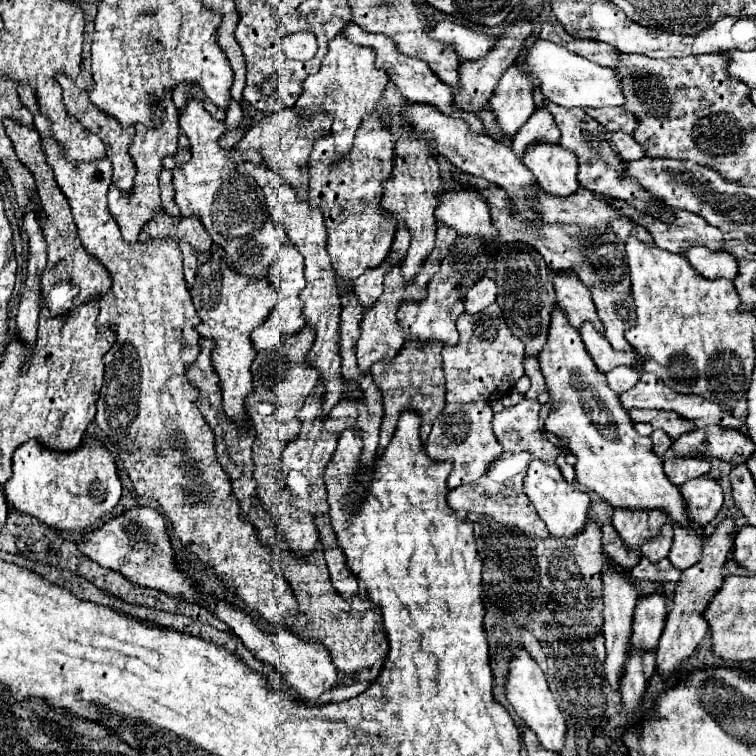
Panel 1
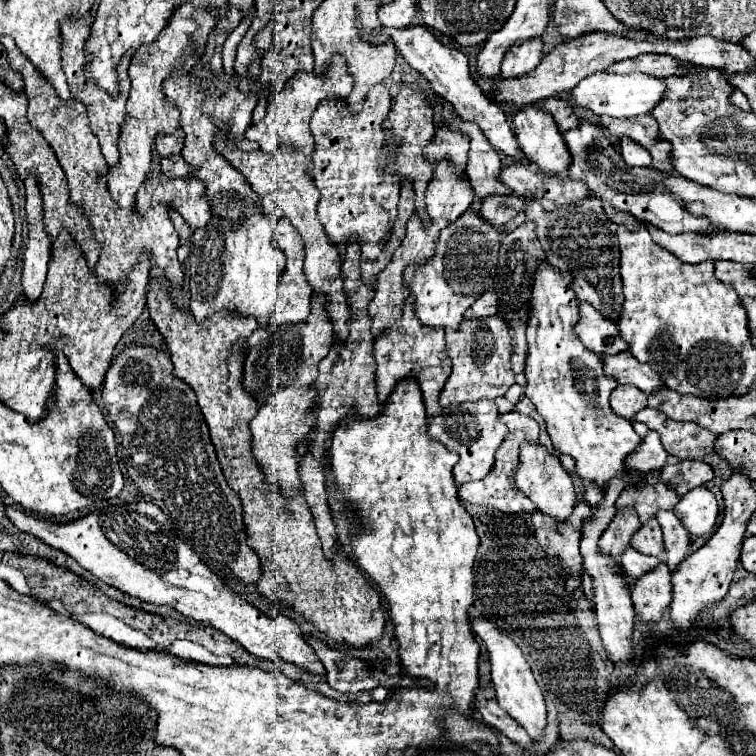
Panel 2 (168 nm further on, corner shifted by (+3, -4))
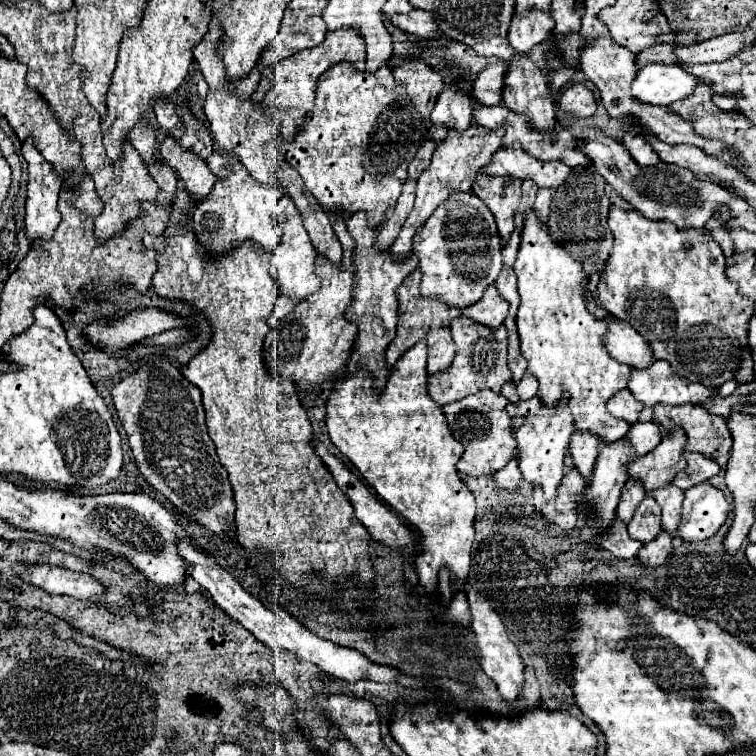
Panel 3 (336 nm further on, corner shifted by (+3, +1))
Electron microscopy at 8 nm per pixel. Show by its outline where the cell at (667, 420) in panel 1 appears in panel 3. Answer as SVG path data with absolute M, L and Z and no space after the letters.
M657 405L653 423L661 425L663 431L685 427L687 445L685 451L695 451L705 457L717 459L731 451L733 439L727 421L719 415L705 411L701 405Z

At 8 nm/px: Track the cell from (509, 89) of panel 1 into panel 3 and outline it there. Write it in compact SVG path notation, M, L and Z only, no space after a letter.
M533 11L533 15L525 15L525 17L513 17L507 39L517 51L527 53L537 43L549 39L553 25L555 25L553 17L545 15L543 11Z

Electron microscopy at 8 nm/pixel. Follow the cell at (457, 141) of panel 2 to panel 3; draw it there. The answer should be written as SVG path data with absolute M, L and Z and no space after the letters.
M453 83L445 85L441 95L437 97L437 105L431 113L431 123L433 125L445 125L447 129L457 129L465 131L471 125L471 103L469 95L461 95Z

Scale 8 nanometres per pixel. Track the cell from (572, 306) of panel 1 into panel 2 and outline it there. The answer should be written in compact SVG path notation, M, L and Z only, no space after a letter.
M579 302L579 324L575 326L575 332L579 340L595 354L617 354L627 350L625 342L621 340L619 328L613 320L601 316L597 310L591 308L591 304Z

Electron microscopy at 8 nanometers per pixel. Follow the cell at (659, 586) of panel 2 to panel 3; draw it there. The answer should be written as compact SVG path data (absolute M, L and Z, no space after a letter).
M661 531L657 535L657 539L653 539L651 543L645 543L641 547L641 553L637 553L637 557L641 559L643 565L659 567L667 561L667 557L671 553L671 541L673 541L673 535L669 535L667 531Z

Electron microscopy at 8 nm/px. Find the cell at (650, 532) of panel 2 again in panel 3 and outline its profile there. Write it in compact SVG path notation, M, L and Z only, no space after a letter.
M647 495L641 501L641 505L637 507L627 529L629 529L629 535L641 543L649 543L659 535L659 531L661 531L661 507L657 505L657 501L651 495Z

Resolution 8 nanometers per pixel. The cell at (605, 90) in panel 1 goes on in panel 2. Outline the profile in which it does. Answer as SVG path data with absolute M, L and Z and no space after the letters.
M595 72L587 76L585 80L581 80L573 90L569 90L565 98L573 102L573 106L589 110L597 116L607 114L613 118L633 118L639 114L647 114L663 98L663 94L665 94L663 80L649 74L635 72L635 74L619 76L619 74L609 74L609 72Z

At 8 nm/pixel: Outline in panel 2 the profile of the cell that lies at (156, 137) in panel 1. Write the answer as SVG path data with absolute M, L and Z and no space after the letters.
M183 4L173 12L169 24L161 32L161 36L153 44L141 48L135 54L133 62L129 64L131 90L129 90L129 98L127 98L127 118L125 118L125 124L121 128L121 138L119 138L121 160L119 160L119 168L109 170L109 194L119 204L119 208L135 206L135 194L141 188L141 184L145 184L145 180L149 178L149 172L151 172L151 156L153 156L151 152L153 152L155 138L161 134L173 134L179 128L179 112L165 98L161 84L165 78L169 78L173 74L191 70L191 66L197 62L197 56L189 56L187 62L183 62L183 56L185 56L187 48L191 46L191 42L197 46L195 54L203 54L207 34L209 34L207 32L209 24L215 24L215 18L211 16L209 10L201 10L191 4Z

